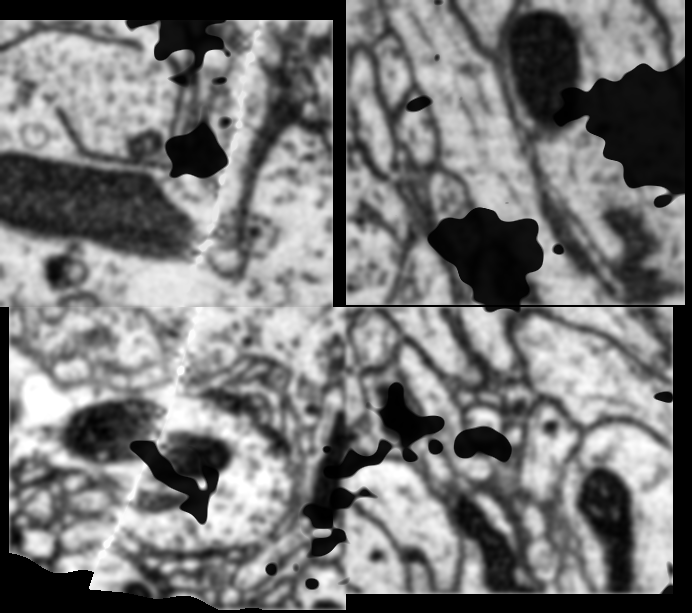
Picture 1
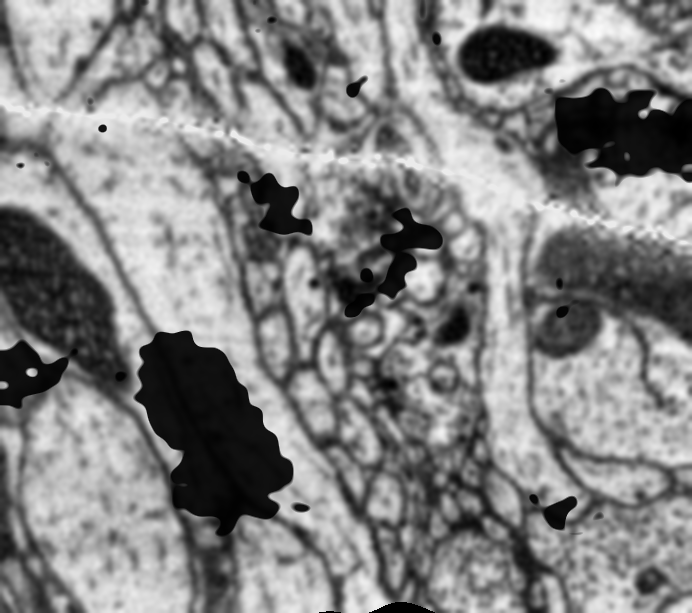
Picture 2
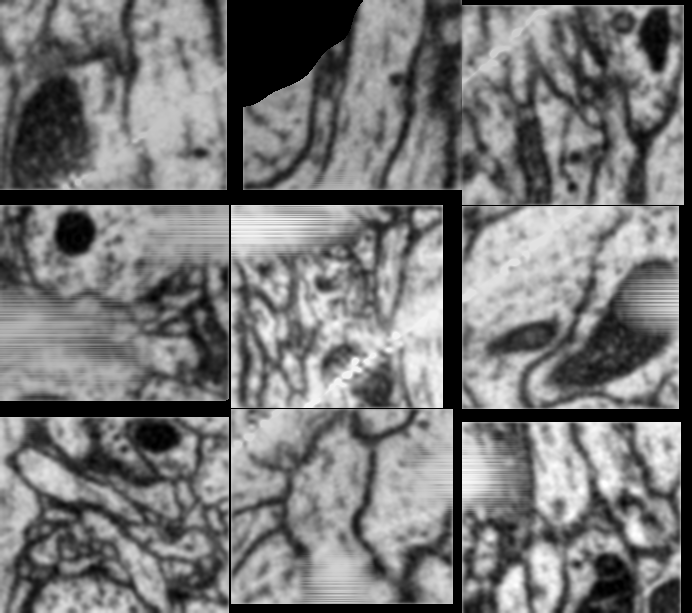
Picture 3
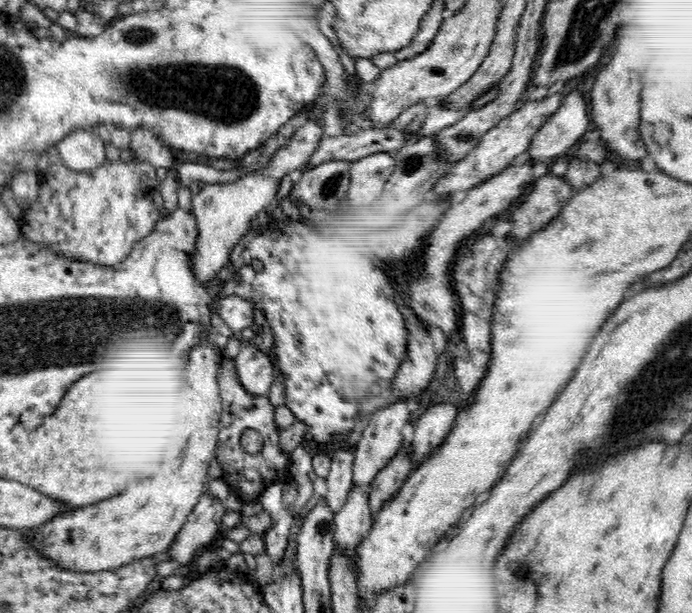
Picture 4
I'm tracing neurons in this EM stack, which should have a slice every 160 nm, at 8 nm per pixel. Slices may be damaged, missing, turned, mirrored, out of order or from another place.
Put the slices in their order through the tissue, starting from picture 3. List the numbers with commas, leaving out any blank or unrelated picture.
3, 2, 4, 1

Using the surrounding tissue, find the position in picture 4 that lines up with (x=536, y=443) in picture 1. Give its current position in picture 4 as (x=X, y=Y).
(x=589, y=147)

